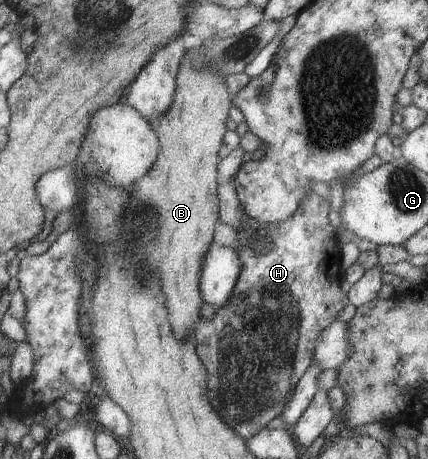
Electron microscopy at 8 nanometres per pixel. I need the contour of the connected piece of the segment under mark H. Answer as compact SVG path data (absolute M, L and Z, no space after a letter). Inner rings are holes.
M312 192L306 199L303 199L299 210L285 222L280 225L266 225L262 230L265 230L265 236L269 243L269 250L264 253L257 253L254 247L251 246L251 238L248 236L242 236L238 231L238 240L242 250L236 249L238 252L243 268L238 278L233 298L220 309L216 308L217 314L212 320L205 319L204 317L197 323L196 330L194 330L194 336L198 340L196 344L196 352L200 356L200 360L204 362L206 366L206 372L208 372L208 396L212 400L212 406L214 410L218 412L218 416L230 426L230 429L238 434L242 441L246 442L250 438L254 437L258 432L261 432L268 423L281 416L286 409L286 404L293 398L294 384L292 384L292 378L296 374L306 373L306 370L313 364L313 355L315 347L320 337L320 334L330 324L339 321L339 315L349 306L347 295L344 294L341 288L341 284L344 282L344 272L341 269L341 246L336 240L336 234L334 228L336 223L334 222L334 214L328 201L319 198L316 193Z

